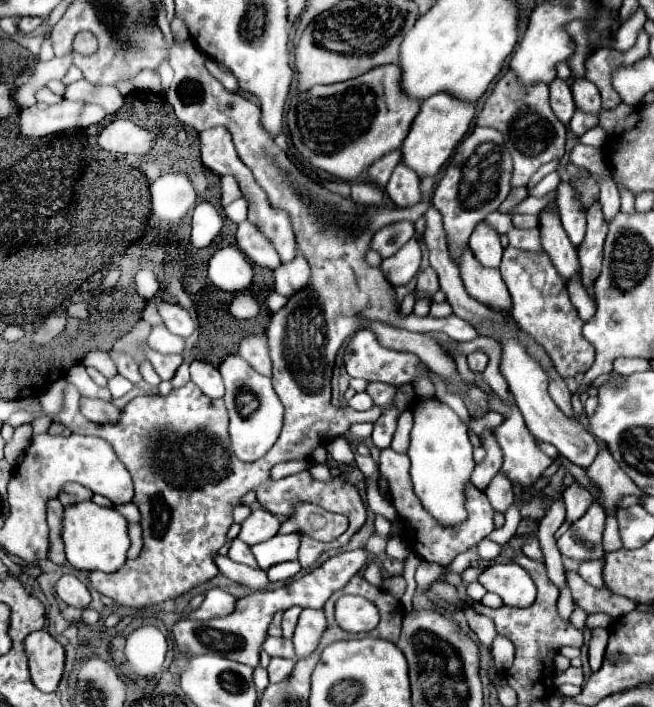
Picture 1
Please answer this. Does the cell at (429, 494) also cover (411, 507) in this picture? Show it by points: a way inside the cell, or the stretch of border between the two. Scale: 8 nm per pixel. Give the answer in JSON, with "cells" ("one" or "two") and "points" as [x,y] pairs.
{"cells":"two","points":[[410,475],[414,493],[420,498],[422,505],[429,511],[429,514],[432,514],[432,517],[439,522]]}

